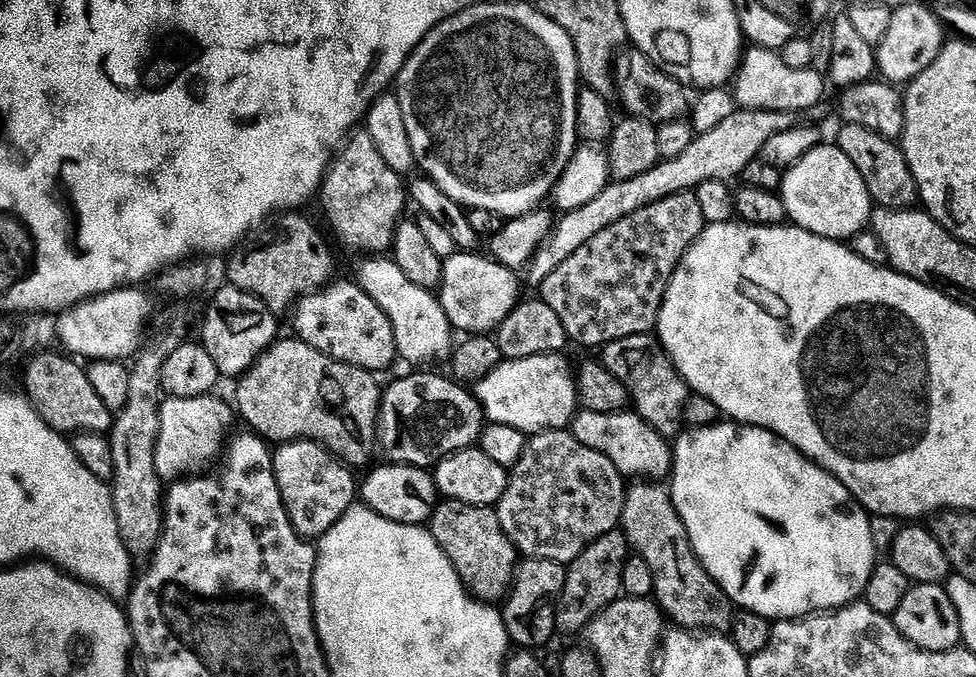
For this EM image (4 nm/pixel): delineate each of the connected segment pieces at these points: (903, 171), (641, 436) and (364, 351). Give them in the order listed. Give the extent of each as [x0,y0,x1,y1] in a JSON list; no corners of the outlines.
[[838,124,918,208],[570,410,674,482],[295,280,398,374]]

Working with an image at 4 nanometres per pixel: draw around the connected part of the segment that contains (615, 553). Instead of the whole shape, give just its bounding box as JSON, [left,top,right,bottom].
[556,531,630,637]

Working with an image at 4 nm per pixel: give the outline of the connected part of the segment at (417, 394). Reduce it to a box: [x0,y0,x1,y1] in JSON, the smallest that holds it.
[378,370,486,469]

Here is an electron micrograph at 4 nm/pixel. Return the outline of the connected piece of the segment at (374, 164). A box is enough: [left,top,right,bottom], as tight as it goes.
[318,130,406,258]

